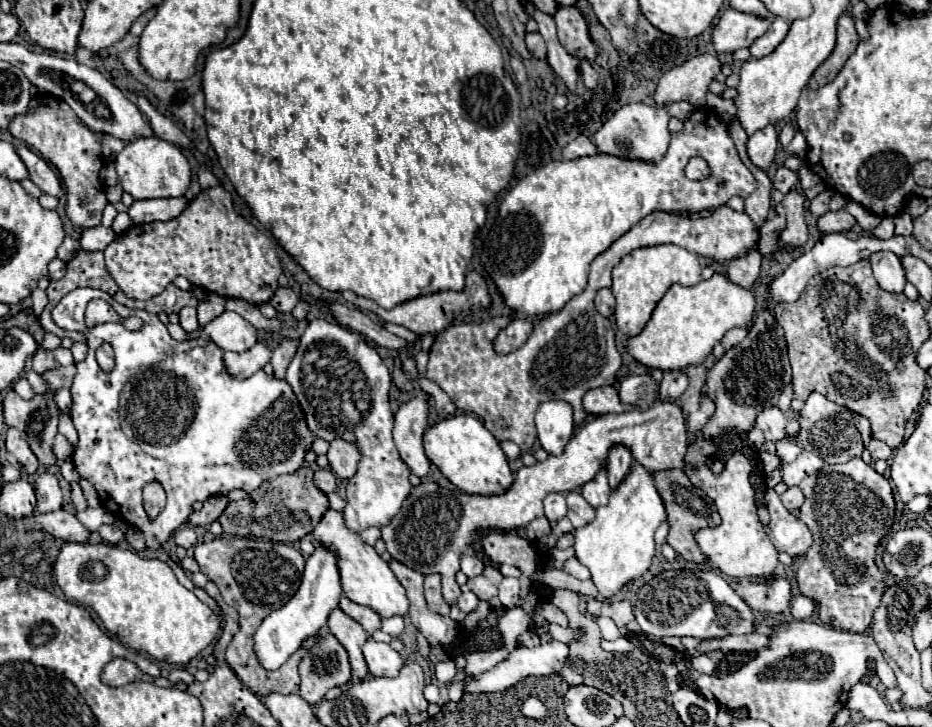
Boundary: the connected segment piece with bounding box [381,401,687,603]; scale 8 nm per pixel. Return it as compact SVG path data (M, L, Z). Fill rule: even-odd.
M657 401L643 413L627 411L591 417L591 421L575 431L561 455L549 455L533 467L521 467L515 473L511 487L501 495L469 495L459 489L441 487L435 481L423 481L419 487L413 487L393 521L381 529L387 553L395 561L423 575L441 575L443 595L447 603L453 603L453 599L461 595L455 581L461 555L479 539L479 535L487 531L507 533L543 517L543 499L549 493L569 493L593 479L593 475L601 471L613 443L625 443L625 447L633 451L633 459L651 471L683 471L687 453L687 427L683 411L677 403Z

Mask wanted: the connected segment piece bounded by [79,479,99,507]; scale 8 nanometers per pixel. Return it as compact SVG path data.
M79 479L79 485L81 485L81 489L83 489L83 495L85 495L89 507L99 507L99 497L97 497L95 487L93 487L87 479Z

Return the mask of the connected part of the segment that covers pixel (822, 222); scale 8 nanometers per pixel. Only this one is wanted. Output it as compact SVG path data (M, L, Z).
M839 209L835 213L829 211L819 217L819 229L823 233L843 233L843 231L849 231L855 223L857 223L855 217L845 209Z

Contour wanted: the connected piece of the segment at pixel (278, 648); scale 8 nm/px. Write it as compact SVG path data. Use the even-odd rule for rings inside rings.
M317 543L313 555L309 555L305 563L305 573L303 573L299 591L285 607L269 613L255 633L255 651L257 651L257 657L261 659L261 665L269 671L281 667L309 635L319 633L319 629L327 623L329 613L339 605L341 595L343 595L343 589L339 581L337 557L329 547Z

